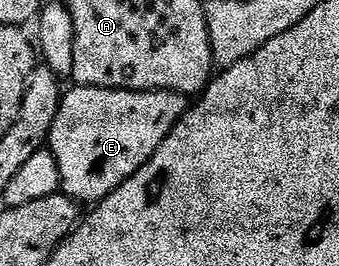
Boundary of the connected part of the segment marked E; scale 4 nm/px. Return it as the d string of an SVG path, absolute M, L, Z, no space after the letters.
M79 85L73 88L73 91L63 92L52 131L48 135L47 146L58 161L63 194L81 204L96 205L114 189L118 189L118 185L126 182L139 167L146 165L146 161L150 161L158 145L166 141L166 137L172 132L176 122L184 116L190 103L176 91L119 91Z

